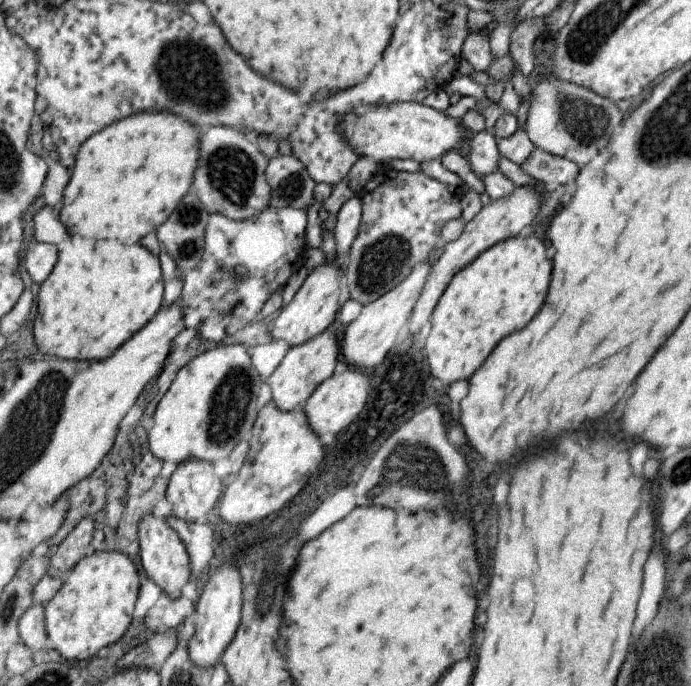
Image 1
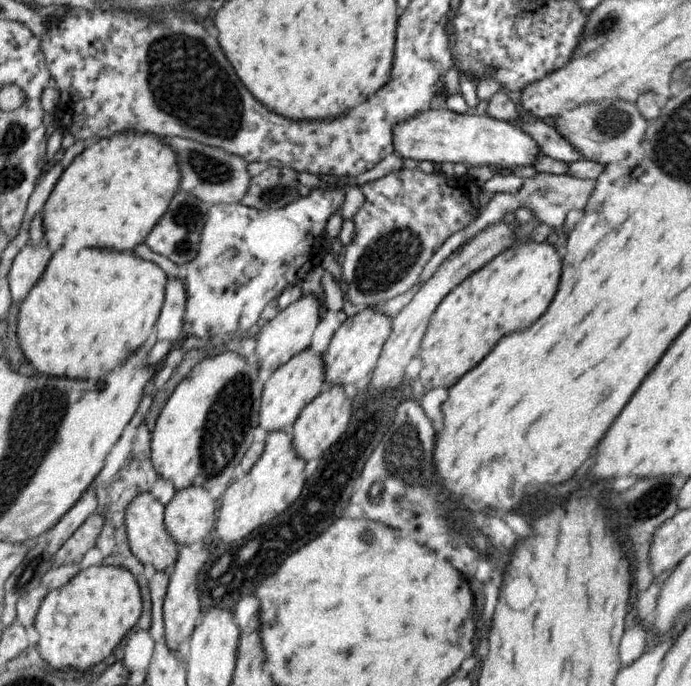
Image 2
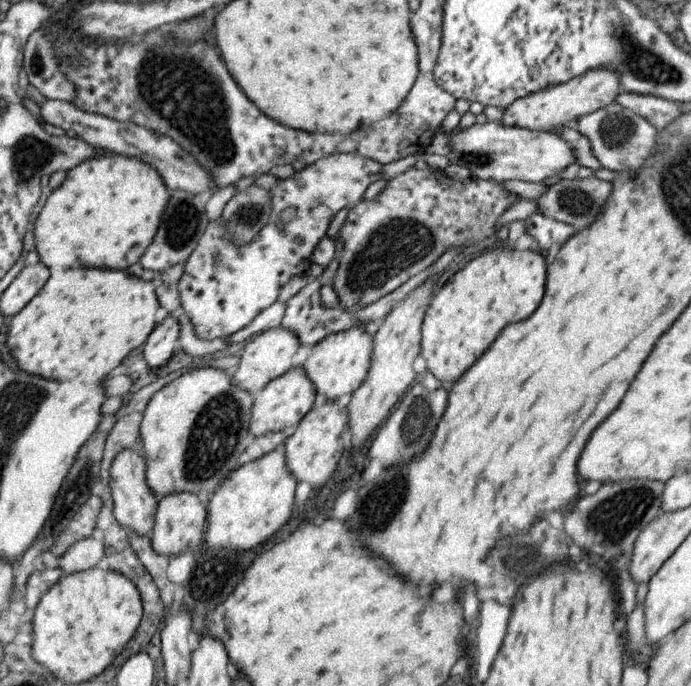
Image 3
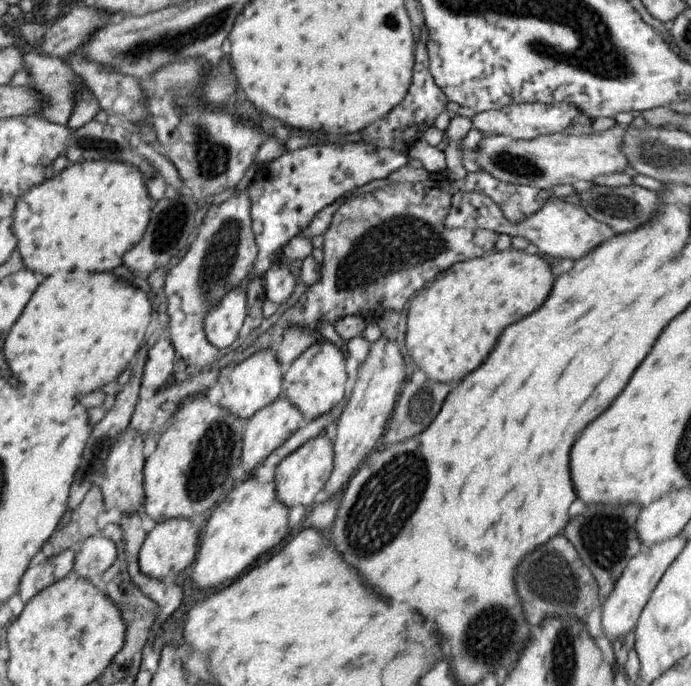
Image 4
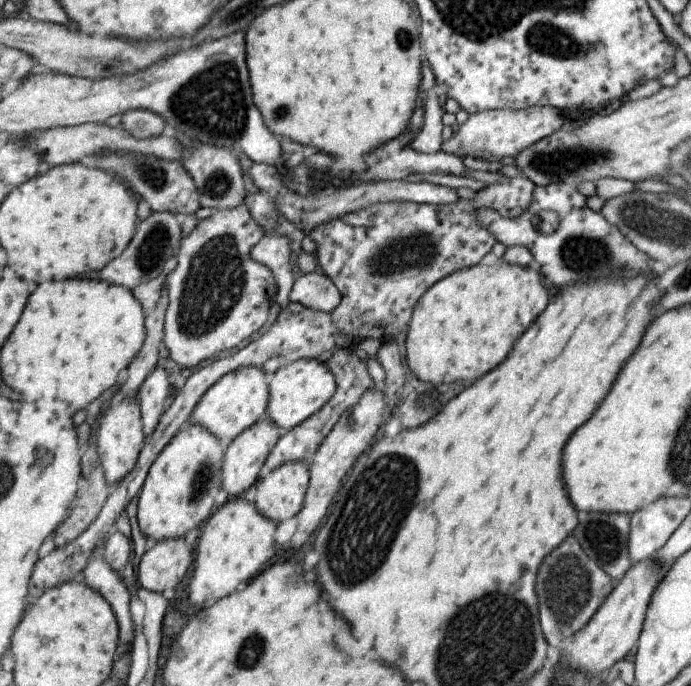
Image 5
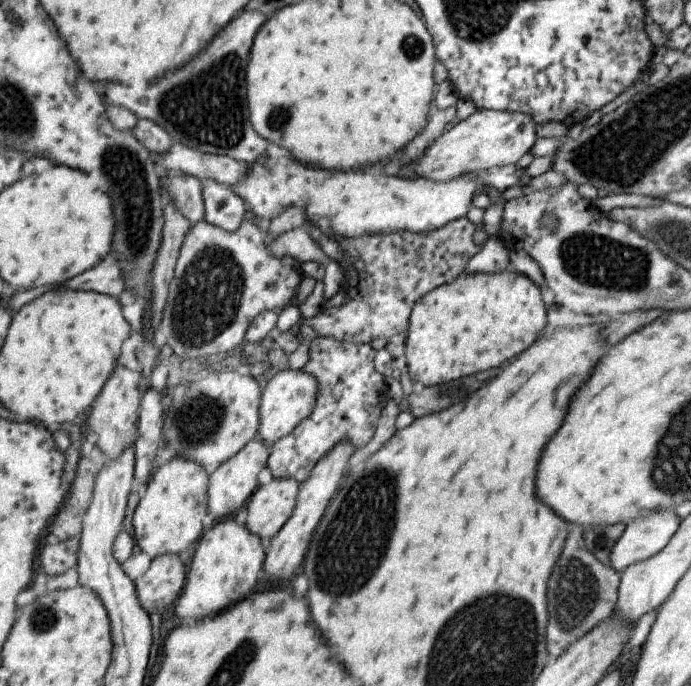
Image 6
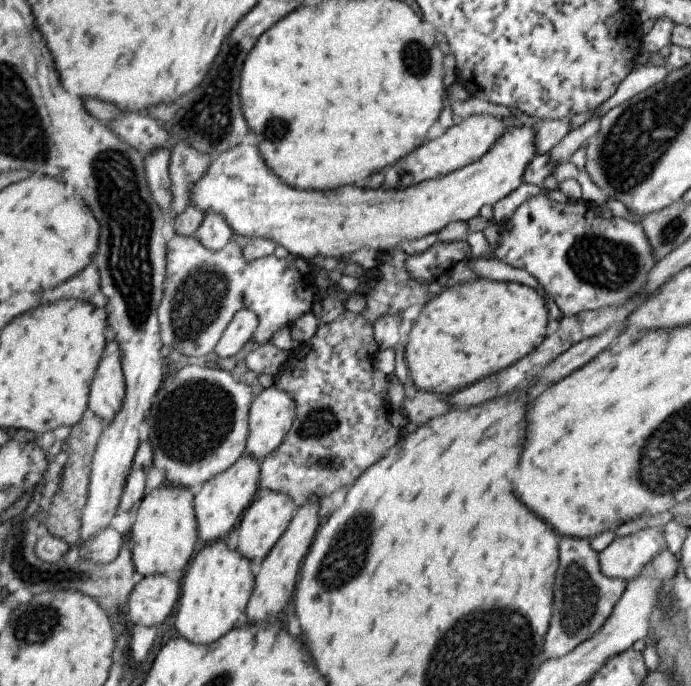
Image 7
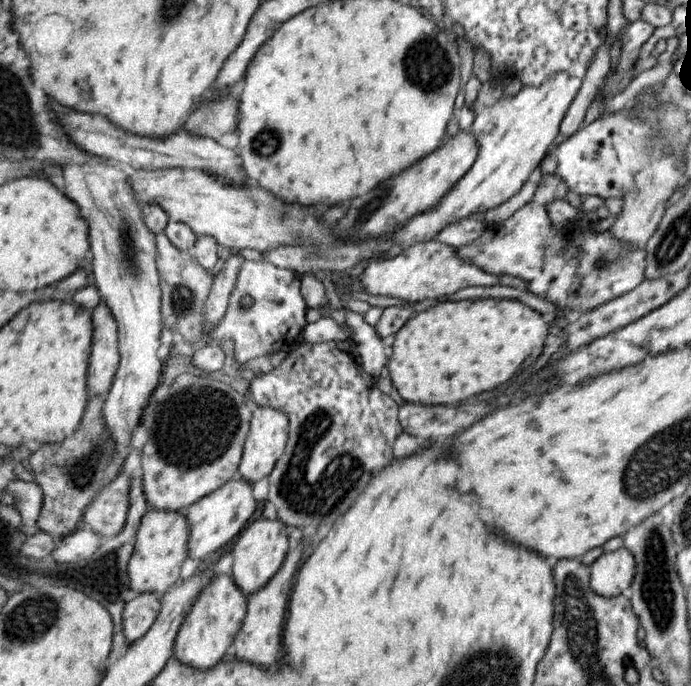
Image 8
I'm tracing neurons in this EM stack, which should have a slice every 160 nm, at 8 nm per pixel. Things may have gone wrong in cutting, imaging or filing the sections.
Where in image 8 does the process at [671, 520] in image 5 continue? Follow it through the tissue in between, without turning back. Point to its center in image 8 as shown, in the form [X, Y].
[610, 575]

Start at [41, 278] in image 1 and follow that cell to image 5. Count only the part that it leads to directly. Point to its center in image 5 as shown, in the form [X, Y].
[10, 296]

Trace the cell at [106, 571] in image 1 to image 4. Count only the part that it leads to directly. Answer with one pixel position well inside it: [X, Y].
[66, 636]

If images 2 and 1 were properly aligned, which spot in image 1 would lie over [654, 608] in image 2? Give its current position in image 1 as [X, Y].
[661, 606]

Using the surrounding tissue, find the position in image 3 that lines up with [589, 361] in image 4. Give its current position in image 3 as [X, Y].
[585, 361]

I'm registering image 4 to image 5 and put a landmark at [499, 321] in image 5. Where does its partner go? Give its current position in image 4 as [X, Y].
[496, 315]

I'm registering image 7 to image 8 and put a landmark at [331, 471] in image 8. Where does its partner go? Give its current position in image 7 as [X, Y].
[327, 467]

